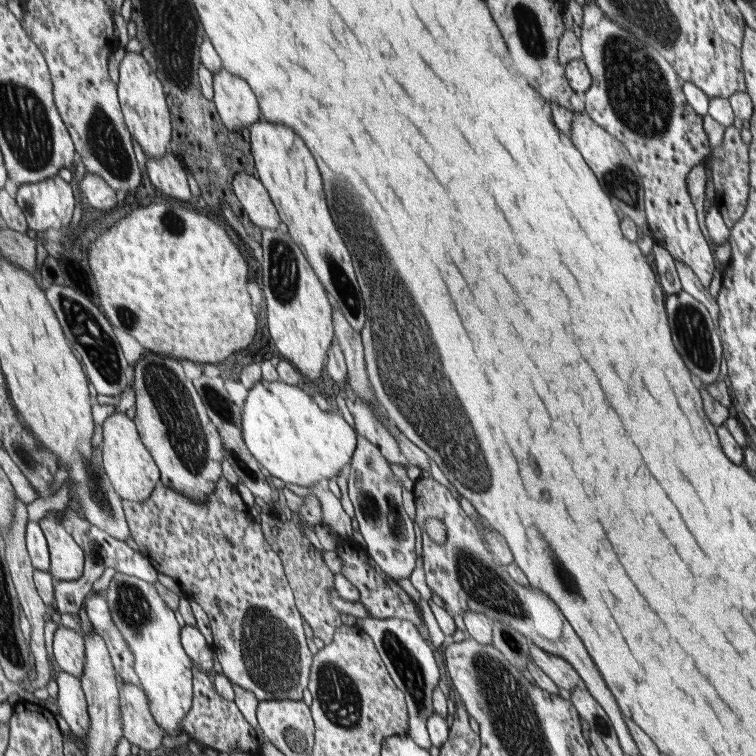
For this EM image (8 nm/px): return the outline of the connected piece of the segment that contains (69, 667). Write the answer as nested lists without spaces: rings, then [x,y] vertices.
[[[59,624],[53,632],[53,656],[63,672],[69,672],[79,678],[85,664],[83,636]]]

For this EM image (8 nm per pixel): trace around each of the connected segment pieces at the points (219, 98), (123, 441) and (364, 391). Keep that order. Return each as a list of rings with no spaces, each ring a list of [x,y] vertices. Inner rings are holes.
[[[219,70],[213,74],[213,100],[221,124],[227,130],[247,130],[257,122],[259,110],[257,98],[251,92],[249,84],[229,74],[227,70]]]
[[[109,414],[103,424],[99,426],[99,454],[101,454],[101,464],[105,468],[105,474],[109,476],[113,488],[121,496],[121,500],[131,500],[131,502],[143,502],[145,498],[151,496],[155,486],[159,484],[159,468],[155,466],[155,460],[149,456],[147,448],[141,444],[139,432],[135,428],[135,422],[129,420],[125,414]]]
[[[333,306],[333,322],[335,322],[335,326],[333,326],[333,334],[337,334],[337,338],[335,338],[335,342],[337,342],[337,346],[339,346],[339,350],[343,352],[343,358],[345,358],[345,364],[347,364],[347,388],[349,390],[353,390],[353,394],[357,396],[357,400],[361,400],[363,404],[367,404],[367,408],[369,408],[369,412],[373,414],[373,418],[377,418],[391,434],[393,434],[393,438],[397,440],[397,444],[399,444],[399,450],[401,450],[401,454],[405,456],[405,460],[407,460],[407,464],[413,464],[413,466],[417,466],[417,468],[423,468],[423,470],[427,470],[427,466],[429,466],[429,456],[419,448],[419,446],[415,446],[391,420],[387,420],[387,416],[385,416],[385,412],[383,412],[383,408],[377,404],[377,398],[375,398],[375,392],[373,392],[373,388],[371,388],[371,384],[369,384],[369,378],[367,378],[367,372],[365,372],[365,354],[363,354],[363,350],[361,350],[361,336],[355,332],[355,330],[351,330],[349,326],[347,326],[347,320],[343,318],[343,314],[339,314],[339,310]]]

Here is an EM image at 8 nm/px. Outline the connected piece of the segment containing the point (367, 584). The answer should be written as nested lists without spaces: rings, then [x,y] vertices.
[[[333,532],[333,536],[337,538],[337,544],[335,544],[335,550],[333,550],[333,552],[335,552],[335,556],[337,556],[339,562],[341,562],[341,572],[339,572],[339,574],[341,574],[343,578],[347,578],[347,580],[357,588],[357,592],[359,592],[359,600],[357,600],[357,602],[367,610],[369,618],[401,618],[401,620],[407,620],[407,622],[411,622],[411,624],[419,630],[419,634],[421,634],[421,636],[425,638],[425,642],[429,644],[427,626],[425,626],[423,620],[421,620],[419,606],[413,604],[411,598],[399,588],[397,580],[389,578],[389,576],[381,570],[381,566],[377,566],[377,562],[367,556],[369,552],[365,552],[351,536],[343,538],[343,536],[339,536],[339,534],[335,534],[335,532]]]

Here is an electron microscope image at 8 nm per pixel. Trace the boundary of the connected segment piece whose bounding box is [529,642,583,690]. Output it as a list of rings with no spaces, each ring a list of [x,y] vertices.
[[[529,642],[529,656],[531,656],[533,668],[541,668],[541,672],[545,672],[549,676],[549,680],[555,682],[555,686],[559,686],[563,690],[571,690],[577,684],[583,686],[583,682],[579,680],[579,674],[563,658],[557,658],[555,654],[549,654],[531,642]]]

